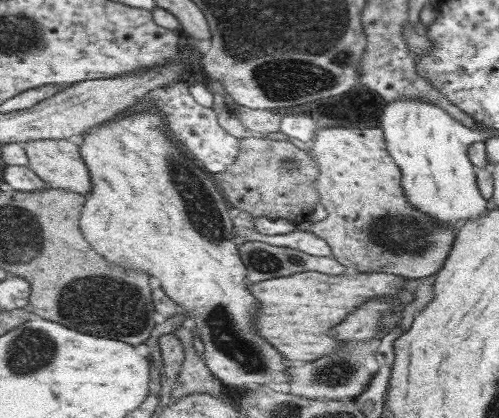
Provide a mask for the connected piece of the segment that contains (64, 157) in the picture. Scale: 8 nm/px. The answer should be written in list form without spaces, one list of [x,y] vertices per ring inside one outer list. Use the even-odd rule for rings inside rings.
[[[45,139],[30,141],[26,144],[29,157],[28,166],[52,187],[73,191],[79,194],[89,194],[92,191],[92,173],[88,164],[81,156],[80,146],[67,139]]]

